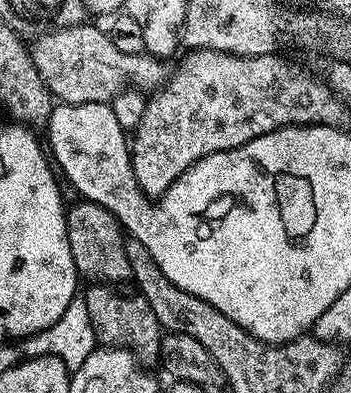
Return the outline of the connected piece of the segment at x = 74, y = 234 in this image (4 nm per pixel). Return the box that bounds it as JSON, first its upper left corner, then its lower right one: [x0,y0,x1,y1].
[65,201,133,285]

